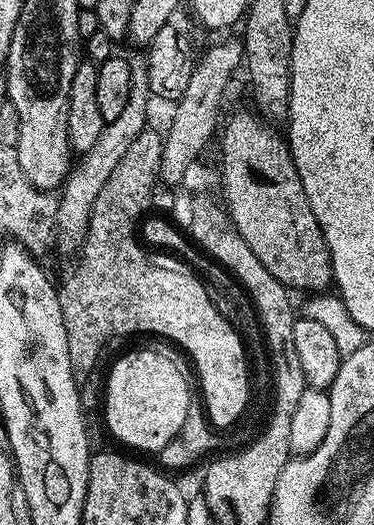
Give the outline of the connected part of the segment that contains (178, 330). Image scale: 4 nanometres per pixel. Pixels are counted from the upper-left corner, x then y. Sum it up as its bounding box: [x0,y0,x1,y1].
[57,129,251,429]

